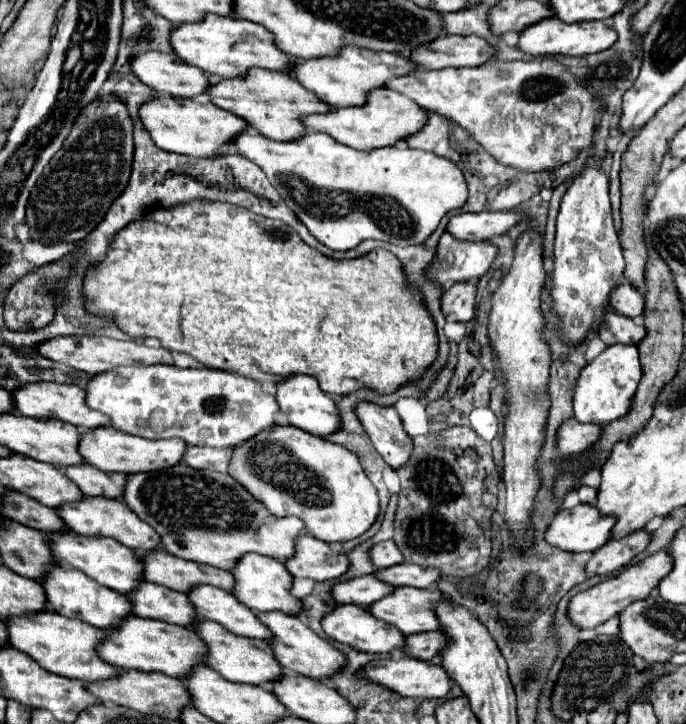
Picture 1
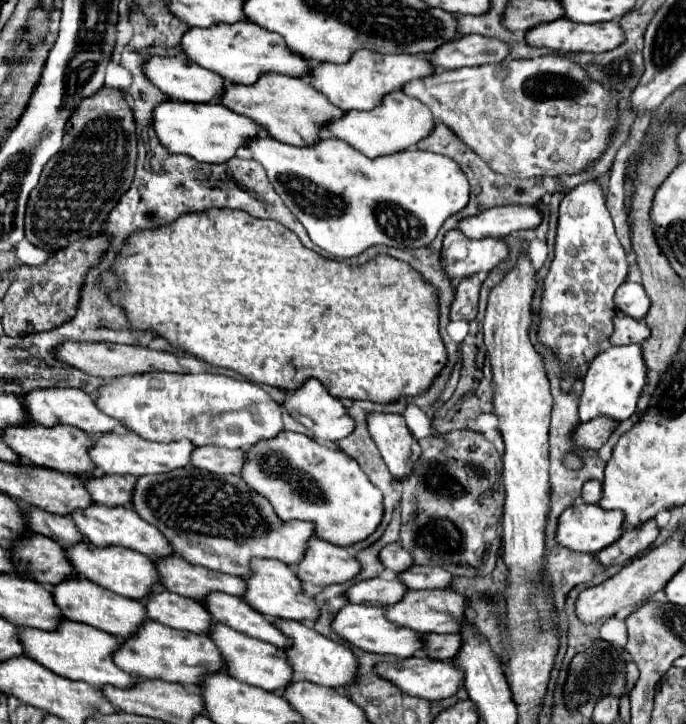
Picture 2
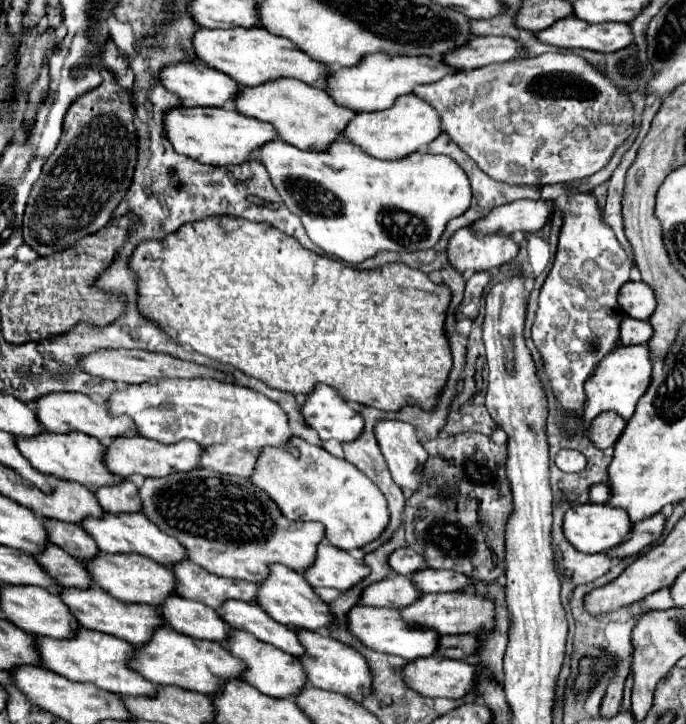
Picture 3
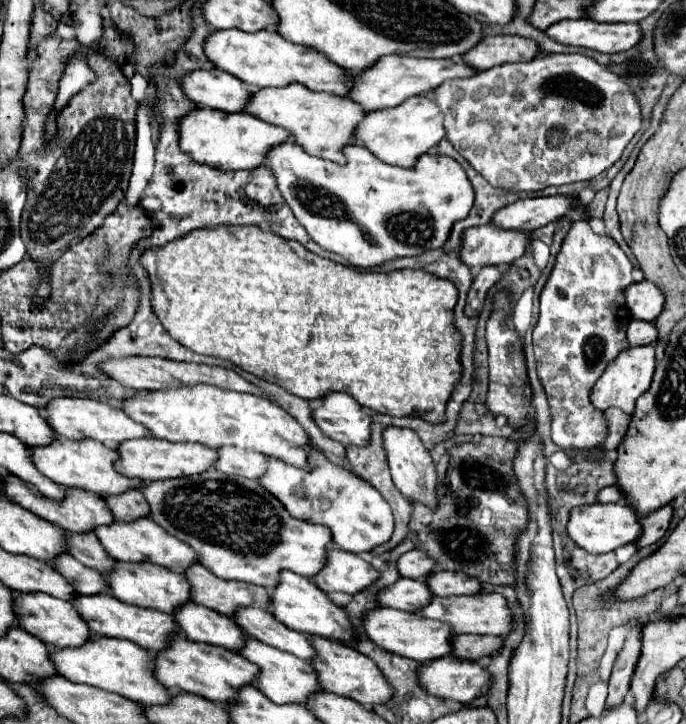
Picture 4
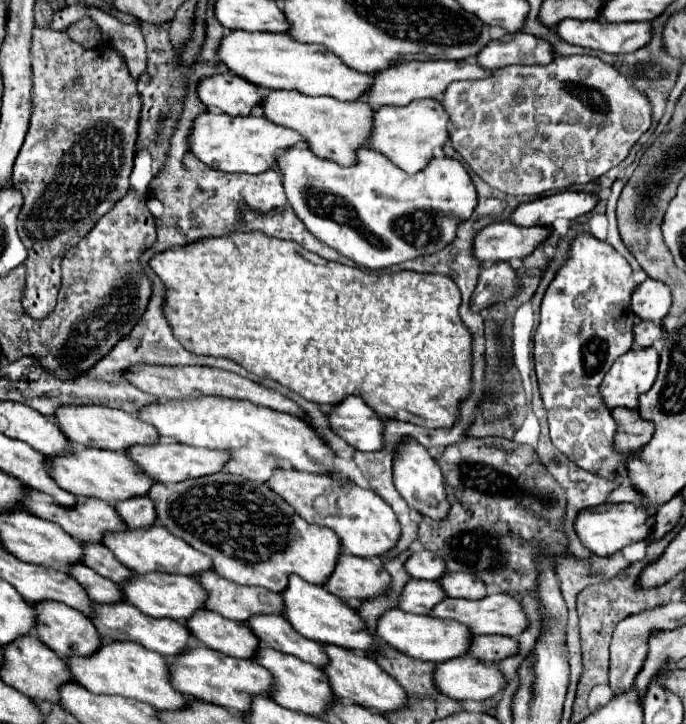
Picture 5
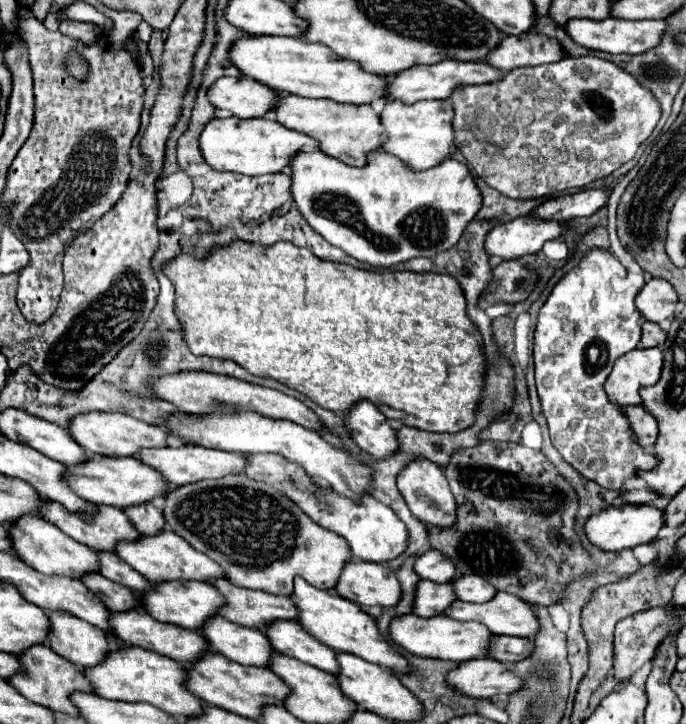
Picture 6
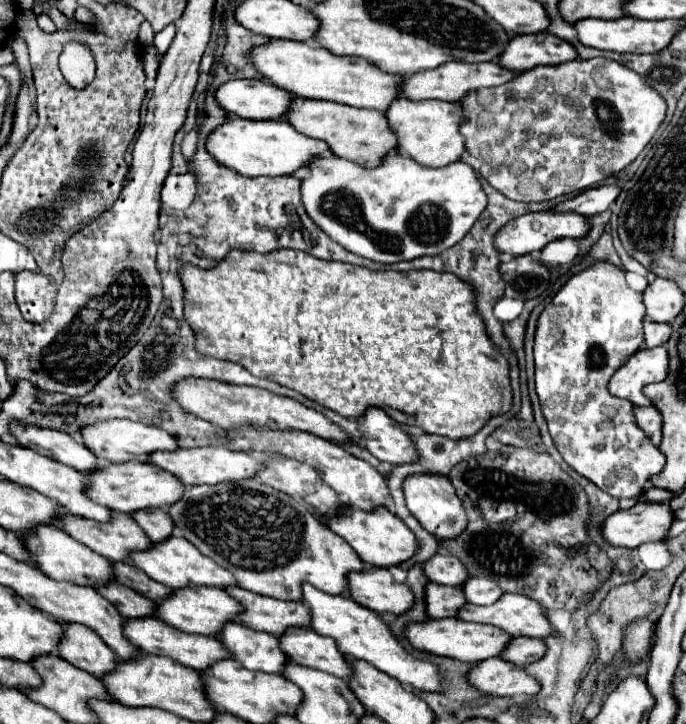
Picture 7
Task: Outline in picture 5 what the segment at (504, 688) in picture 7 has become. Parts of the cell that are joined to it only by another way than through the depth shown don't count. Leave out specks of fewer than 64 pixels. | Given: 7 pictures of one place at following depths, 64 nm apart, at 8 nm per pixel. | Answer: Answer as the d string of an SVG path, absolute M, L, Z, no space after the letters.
M460 656L436 664L432 684L448 698L454 700L486 700L496 696L504 686L504 676L498 668L486 666L470 656Z

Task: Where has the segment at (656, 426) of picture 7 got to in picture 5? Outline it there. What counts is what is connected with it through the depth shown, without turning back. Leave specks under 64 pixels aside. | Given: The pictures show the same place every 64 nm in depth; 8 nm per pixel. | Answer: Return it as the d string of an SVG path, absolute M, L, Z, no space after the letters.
M612 408L612 418L616 422L614 448L620 452L630 452L642 448L652 438L652 424L642 422L636 410Z

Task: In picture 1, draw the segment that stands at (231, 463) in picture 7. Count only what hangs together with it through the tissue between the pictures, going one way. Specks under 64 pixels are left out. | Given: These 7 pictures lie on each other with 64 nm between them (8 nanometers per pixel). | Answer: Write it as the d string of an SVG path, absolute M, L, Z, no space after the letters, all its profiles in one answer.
M100 426L82 432L78 444L78 452L88 464L104 472L122 472L122 474L154 472L156 468L170 468L172 464L180 462L180 454L184 452L184 448L186 448L184 440L176 440L176 438L148 440L142 436L128 436L124 432L114 430L112 426Z

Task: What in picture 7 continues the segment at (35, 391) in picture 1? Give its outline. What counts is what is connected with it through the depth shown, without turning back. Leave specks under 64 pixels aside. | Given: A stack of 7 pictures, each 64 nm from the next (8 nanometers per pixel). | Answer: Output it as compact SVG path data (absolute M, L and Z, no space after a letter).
M128 418L98 420L94 424L80 426L80 436L84 446L102 462L128 462L128 460L146 462L152 450L174 450L178 446L176 440L166 430L156 426L146 426L142 422L134 422Z

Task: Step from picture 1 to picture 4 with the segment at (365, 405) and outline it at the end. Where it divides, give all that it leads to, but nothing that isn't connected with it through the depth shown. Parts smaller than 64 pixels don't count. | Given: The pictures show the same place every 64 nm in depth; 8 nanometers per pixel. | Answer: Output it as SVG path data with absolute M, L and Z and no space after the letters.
M388 426L382 432L384 440L384 450L388 456L392 480L396 488L410 500L410 502L422 502L428 504L430 508L436 506L436 470L430 458L430 452L424 448L422 440L418 434L410 428L398 428L398 426Z

